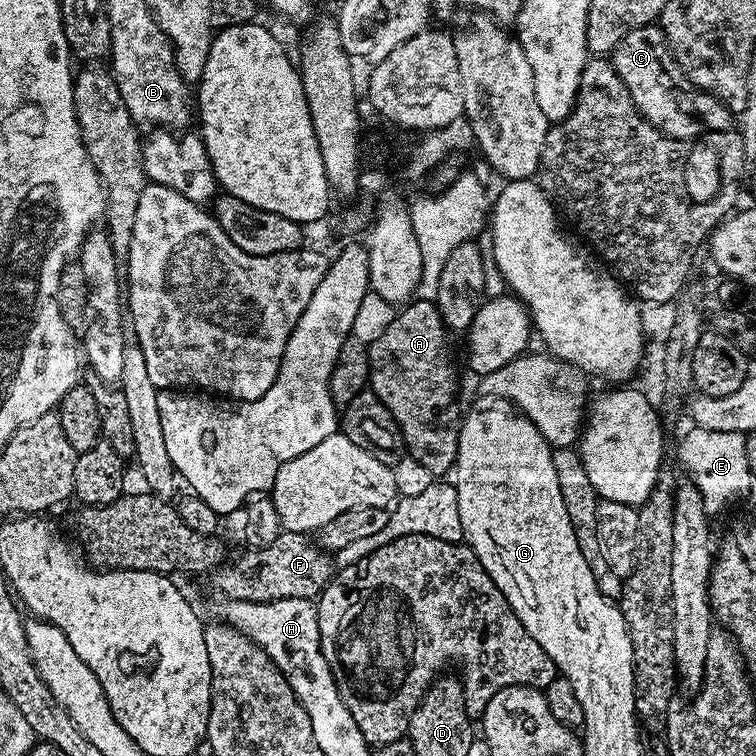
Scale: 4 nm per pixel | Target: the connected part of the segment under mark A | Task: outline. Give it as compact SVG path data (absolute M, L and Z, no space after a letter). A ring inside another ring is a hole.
M416 298L395 313L377 341L367 345L370 390L394 414L407 455L426 466L433 478L447 477L455 469L462 423L448 336L435 303Z

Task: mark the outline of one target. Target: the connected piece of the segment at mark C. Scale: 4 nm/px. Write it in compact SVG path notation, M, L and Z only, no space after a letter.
M659 23L644 24L641 28L630 30L616 43L610 59L618 78L622 78L624 88L630 90L630 98L636 108L663 135L672 140L692 142L703 137L706 132L733 131L734 114L727 104L701 88L680 88L682 73L672 51L668 49L668 39Z

